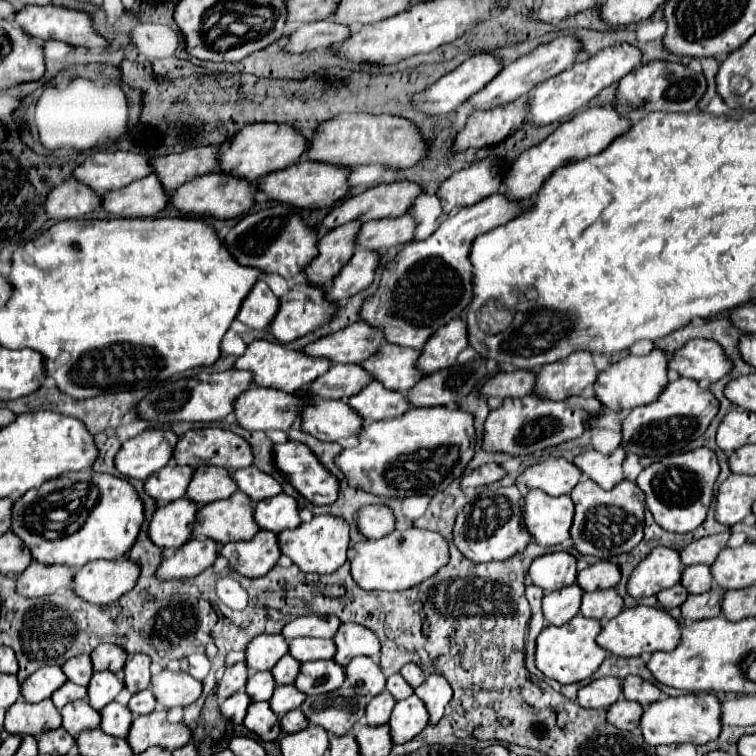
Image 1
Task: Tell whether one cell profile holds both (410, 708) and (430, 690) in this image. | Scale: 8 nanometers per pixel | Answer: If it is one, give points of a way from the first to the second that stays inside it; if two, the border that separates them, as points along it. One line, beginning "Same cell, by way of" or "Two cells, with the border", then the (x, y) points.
Two cells, with the border (415, 693), (416, 696), (418, 696), (418, 698), (420, 698), (420, 700), (424, 702), (425, 709), (427, 710), (429, 716), (428, 724)

